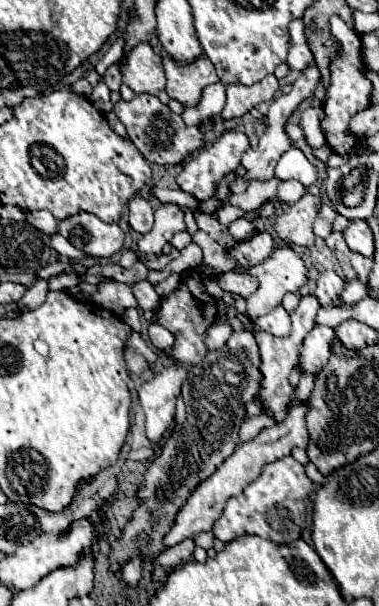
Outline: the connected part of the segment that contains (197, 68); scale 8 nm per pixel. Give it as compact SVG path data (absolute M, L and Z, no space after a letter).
M162 55L162 61L168 79L166 91L170 99L182 103L184 107L196 107L200 103L202 89L218 81L214 65L208 57L200 57L186 67L178 67L170 55Z

